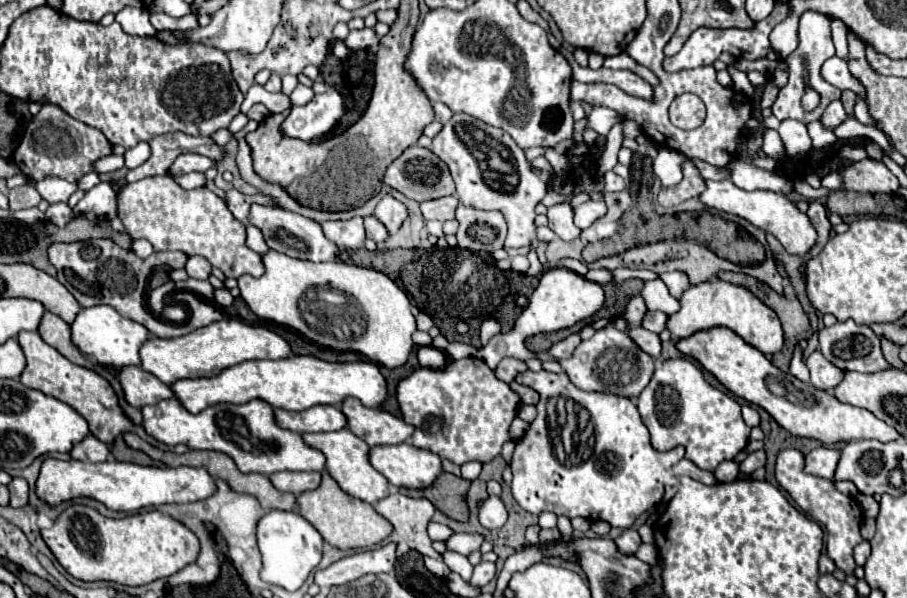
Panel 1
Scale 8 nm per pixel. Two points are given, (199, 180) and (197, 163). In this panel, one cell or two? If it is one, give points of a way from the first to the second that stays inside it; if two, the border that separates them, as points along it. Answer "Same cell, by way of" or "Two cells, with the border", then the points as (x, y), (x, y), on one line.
Two cells, with the border (168, 171), (171, 171), (175, 176), (181, 176), (181, 174), (188, 174), (189, 172), (205, 173)

